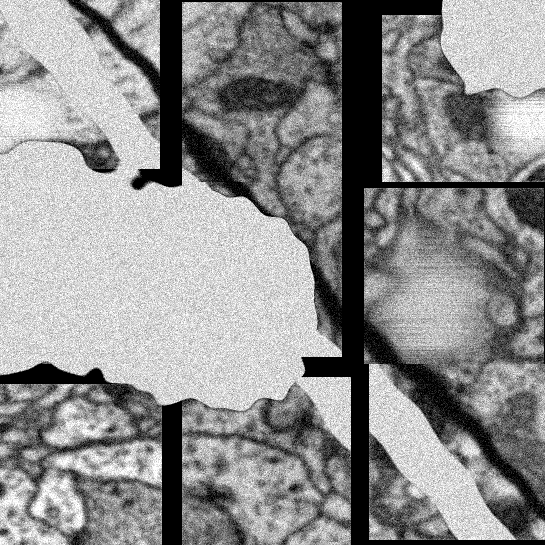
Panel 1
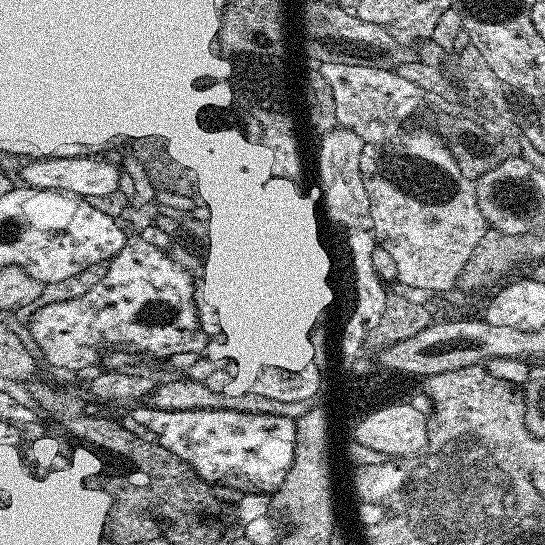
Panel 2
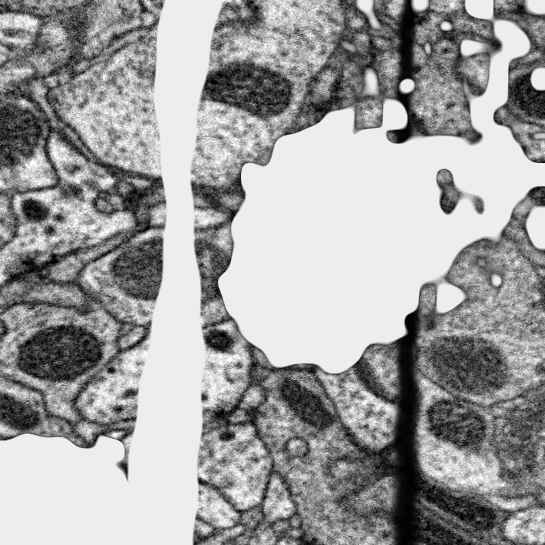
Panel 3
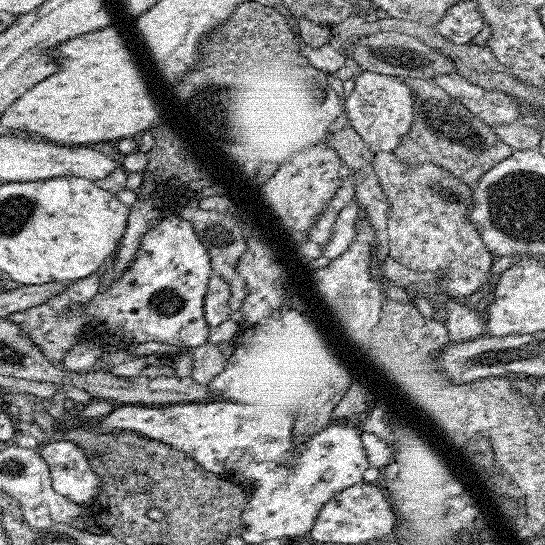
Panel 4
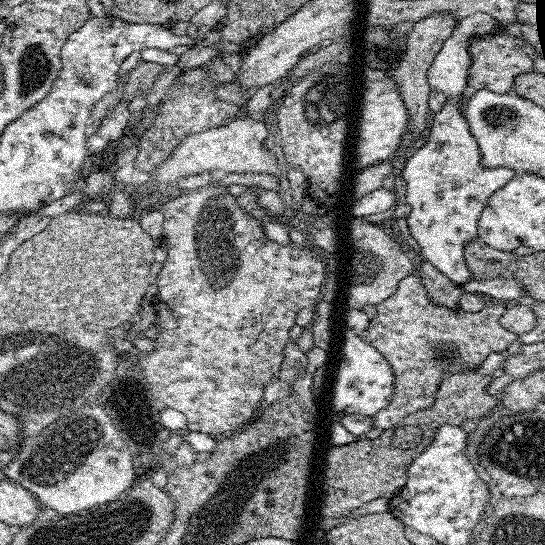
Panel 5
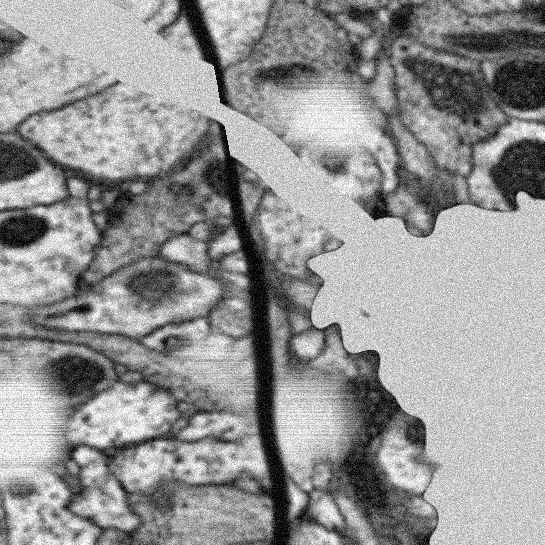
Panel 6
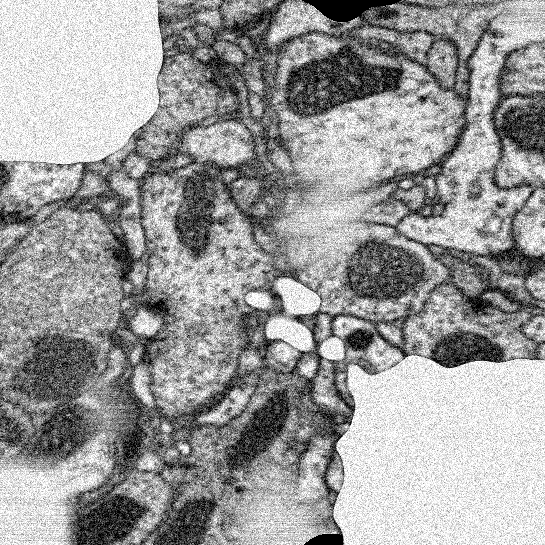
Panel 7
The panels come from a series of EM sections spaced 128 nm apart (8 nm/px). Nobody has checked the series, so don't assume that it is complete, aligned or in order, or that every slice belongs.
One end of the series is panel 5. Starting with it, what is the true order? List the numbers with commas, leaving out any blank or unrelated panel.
5, 7, 3, 6, 1, 4, 2

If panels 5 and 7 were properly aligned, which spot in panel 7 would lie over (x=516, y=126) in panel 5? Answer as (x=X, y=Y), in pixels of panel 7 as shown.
(x=537, y=130)

